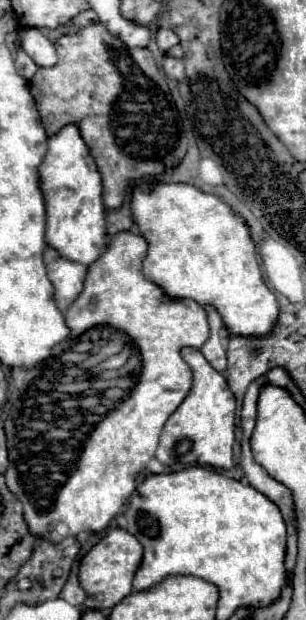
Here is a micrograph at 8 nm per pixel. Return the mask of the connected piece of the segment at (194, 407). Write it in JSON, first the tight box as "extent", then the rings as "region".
{"extent":[155,347,235,469],"region":[[[193,347],[181,351],[183,359],[193,371],[193,387],[177,411],[167,419],[155,457],[167,465],[211,465],[215,469],[233,467],[233,443],[235,443],[235,399],[225,377],[215,371],[203,353]]]}

